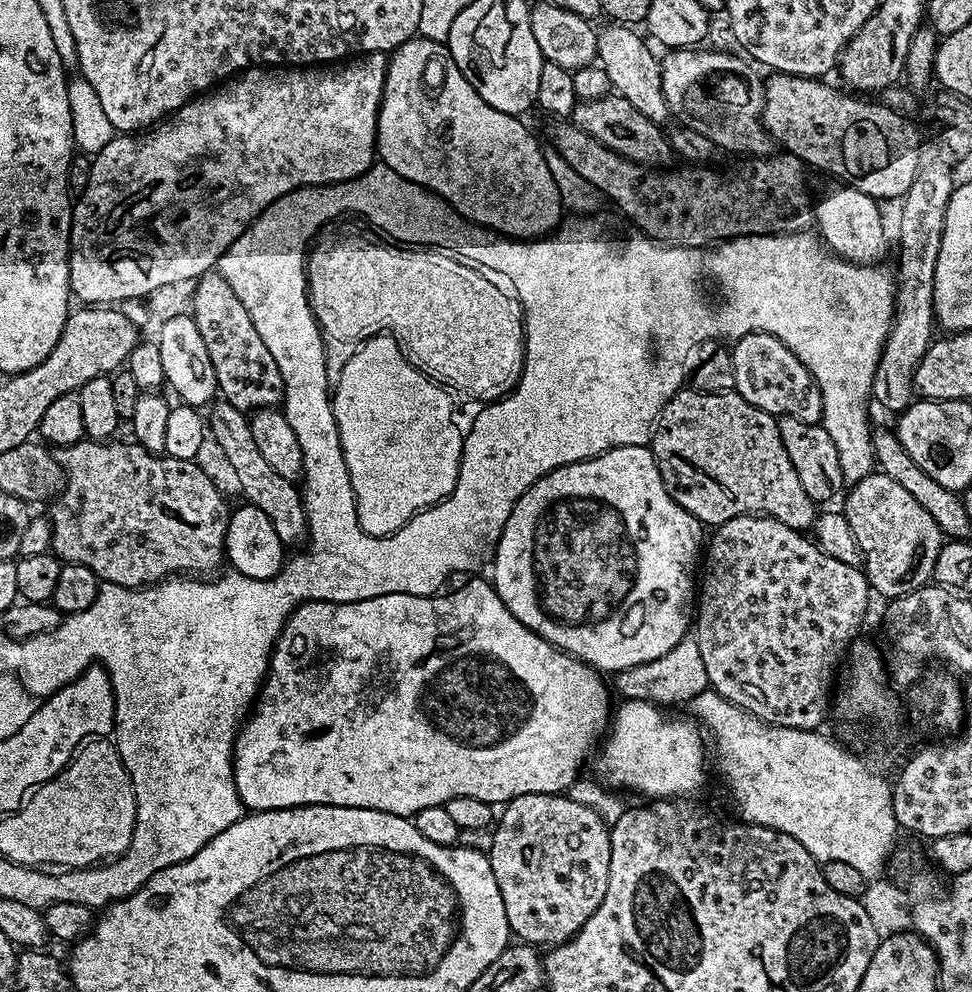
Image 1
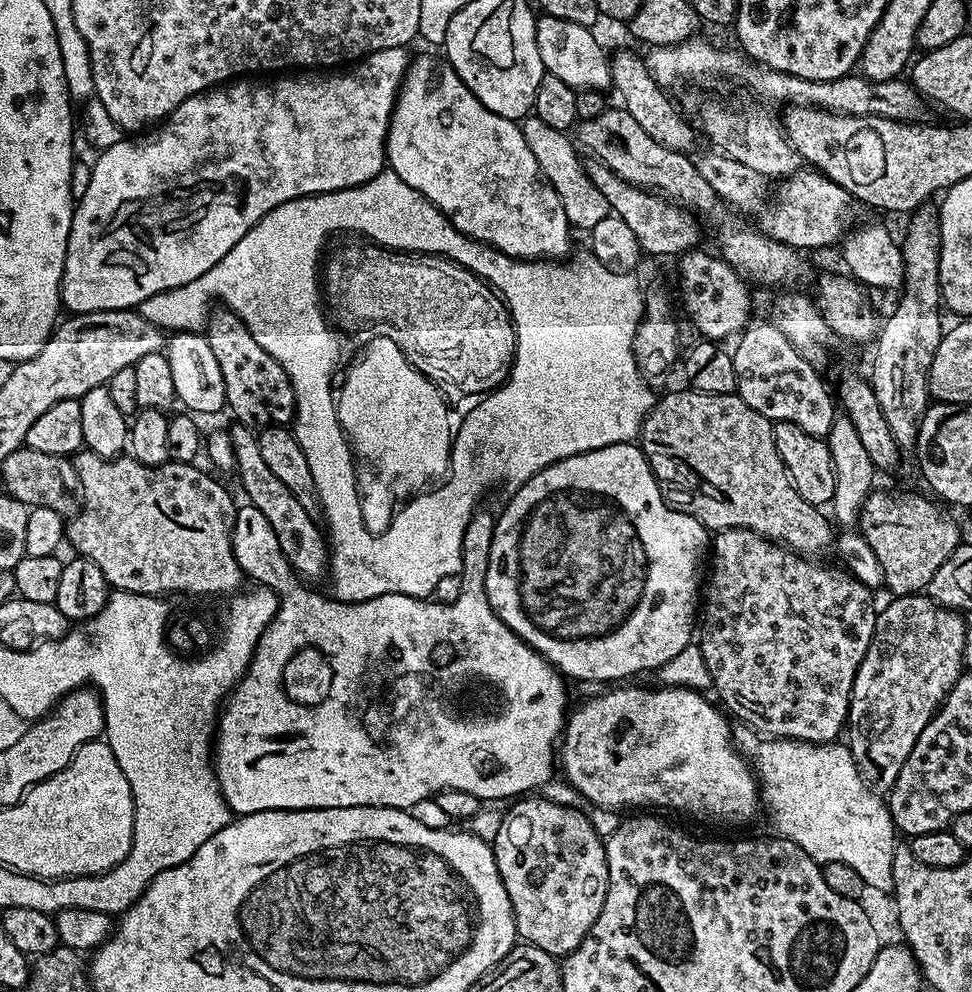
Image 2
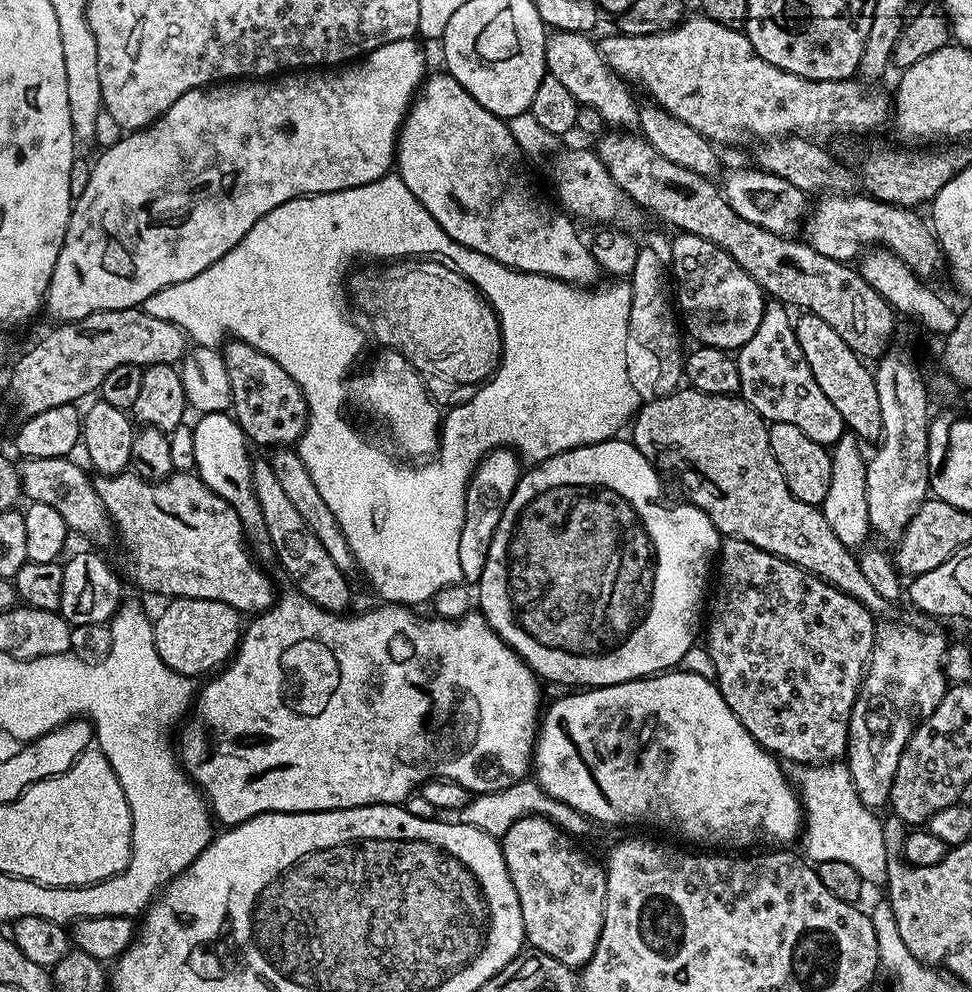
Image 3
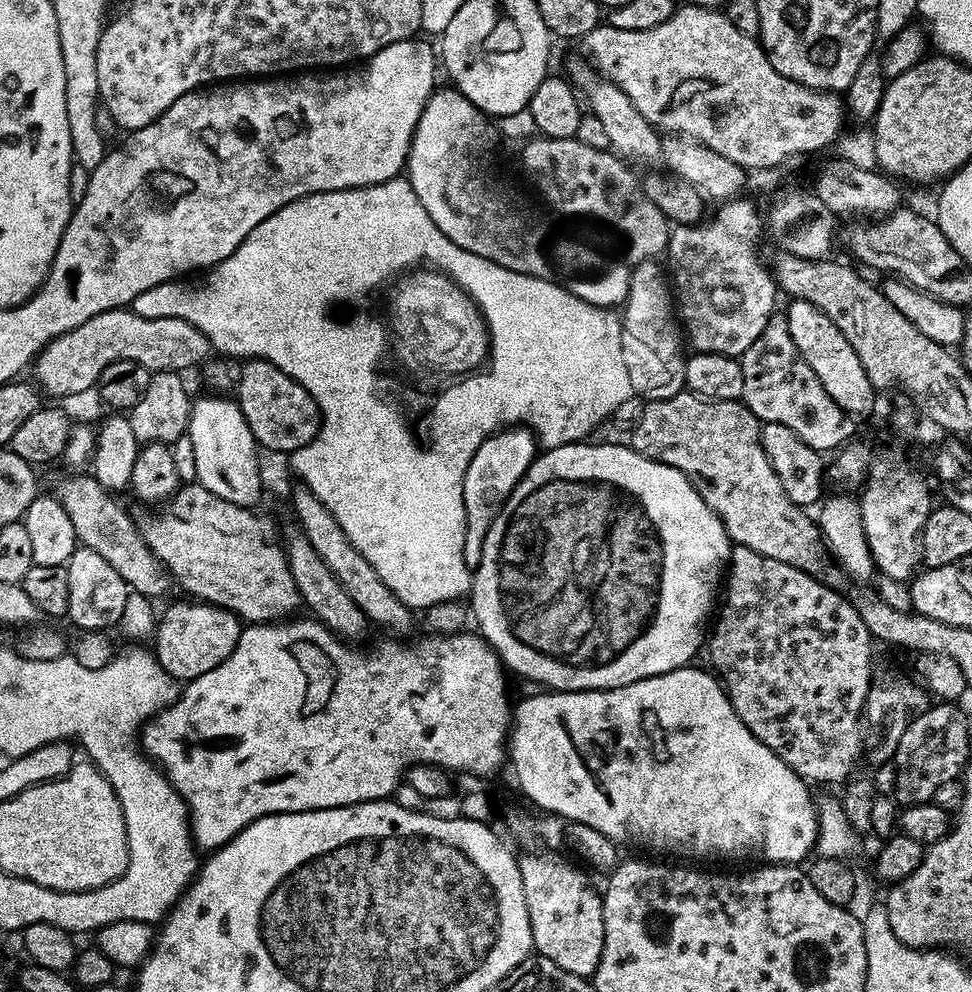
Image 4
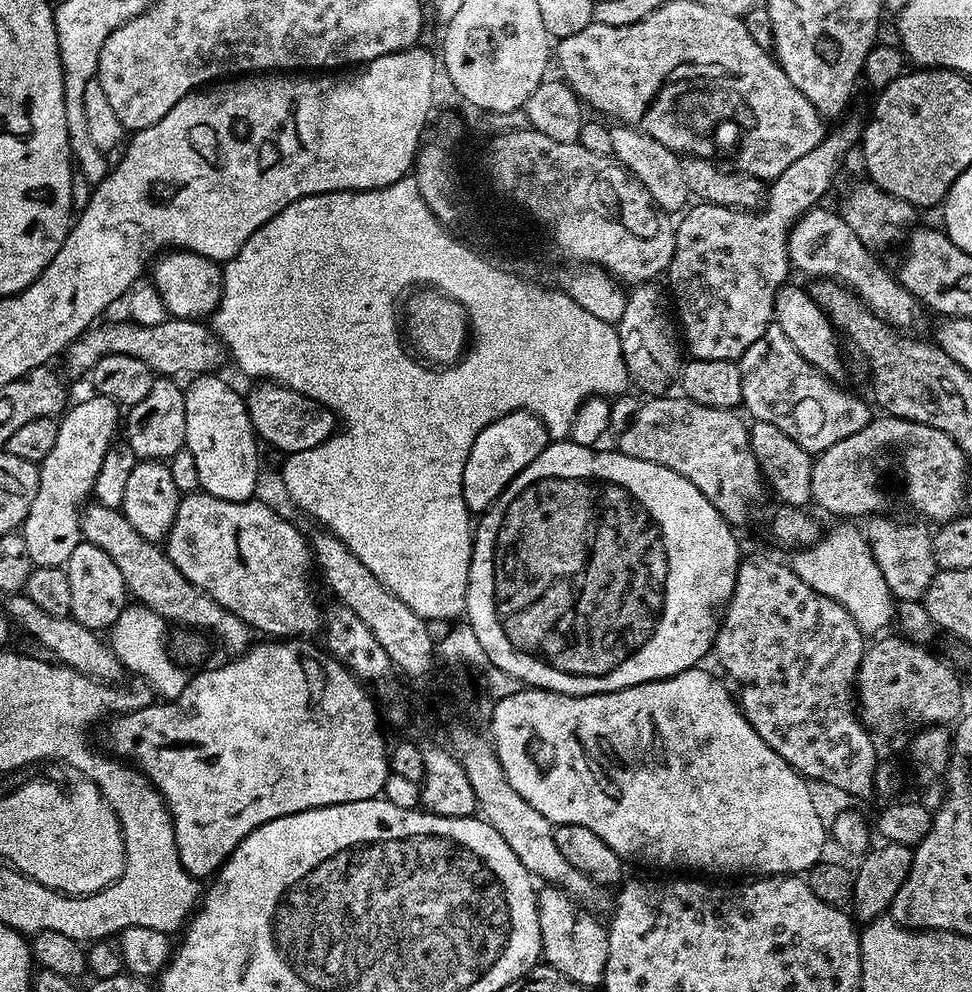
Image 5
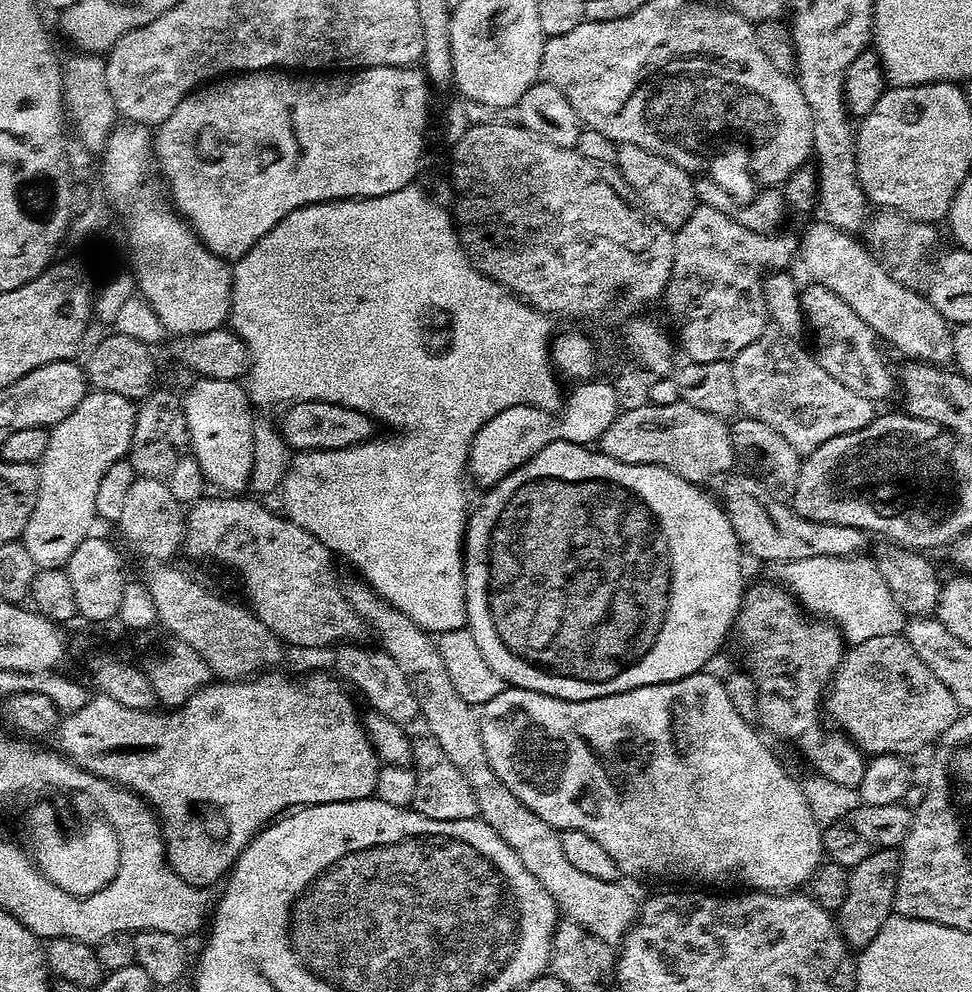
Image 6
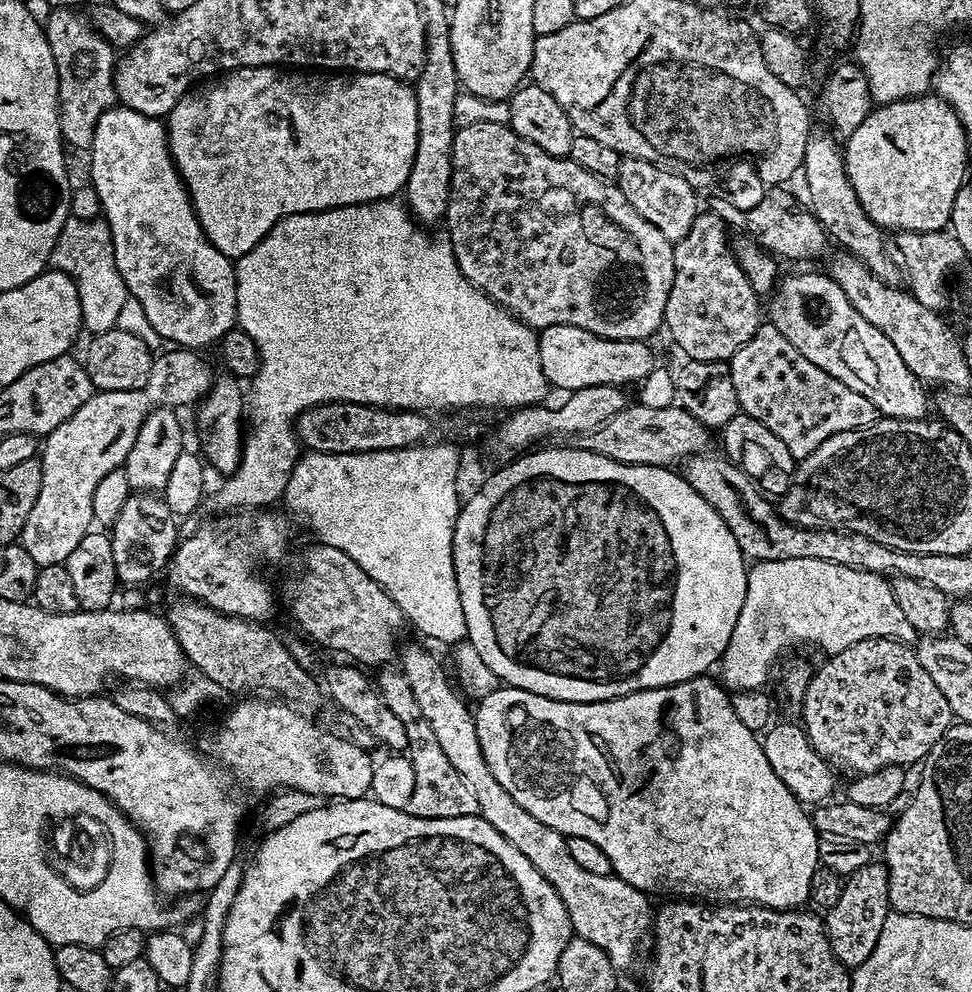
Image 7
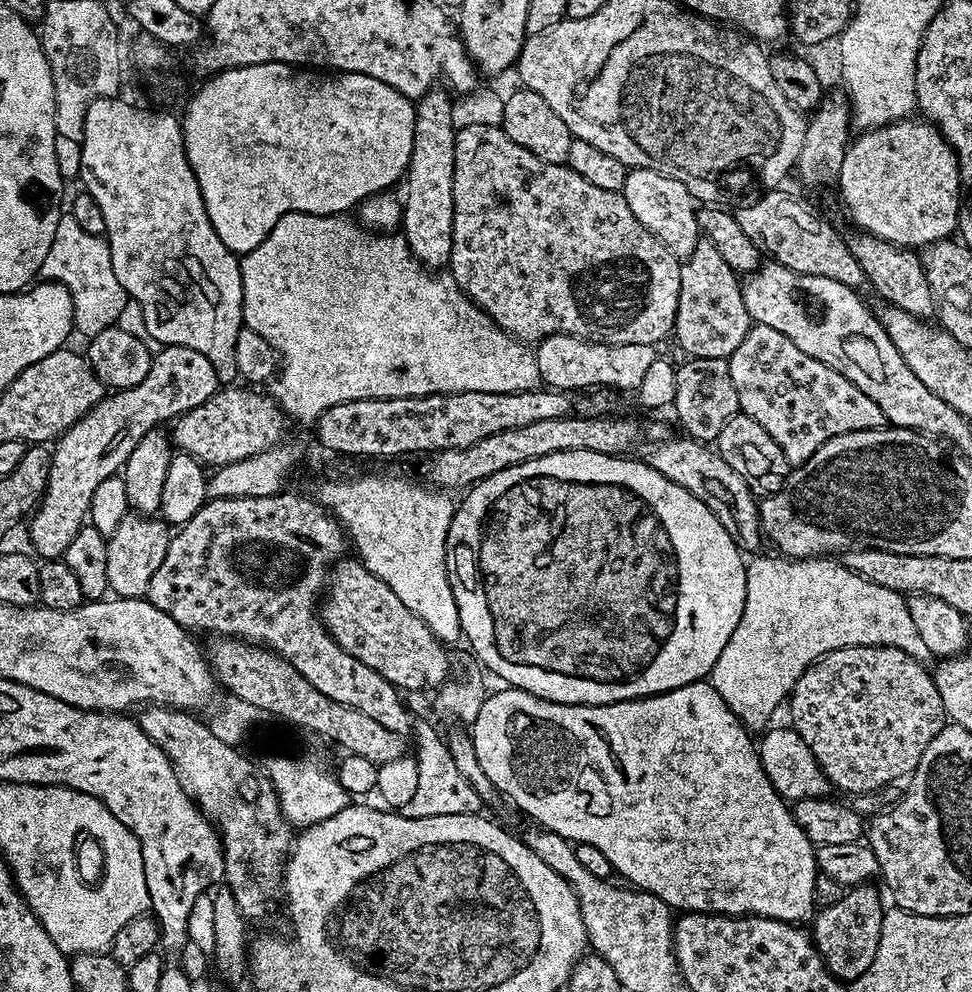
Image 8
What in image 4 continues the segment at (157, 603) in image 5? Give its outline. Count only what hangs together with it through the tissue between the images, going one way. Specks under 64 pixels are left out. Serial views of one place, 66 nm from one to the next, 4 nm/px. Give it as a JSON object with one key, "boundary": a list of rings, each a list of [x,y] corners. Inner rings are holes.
{"boundary":[[[85,474],[70,477],[58,491],[58,499],[66,514],[70,514],[77,541],[83,547],[102,554],[102,558],[106,558],[106,562],[110,562],[110,566],[122,574],[131,591],[157,598],[156,596],[166,595],[168,587],[173,587],[172,577],[160,559],[148,549],[143,531],[132,521],[131,514],[116,501],[117,497],[103,488],[95,476]]]}

